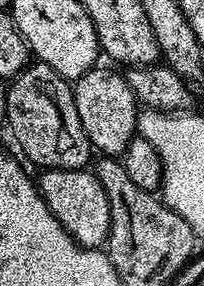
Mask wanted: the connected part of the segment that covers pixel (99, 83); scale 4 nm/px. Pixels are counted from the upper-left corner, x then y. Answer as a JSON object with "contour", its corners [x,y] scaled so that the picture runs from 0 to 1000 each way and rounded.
{"contour":[[[471,227],[358,294],[373,395],[392,395],[412,465],[466,531],[500,528],[480,535],[520,549],[593,549],[667,479],[686,364],[593,245],[534,248],[500,231]]]}

